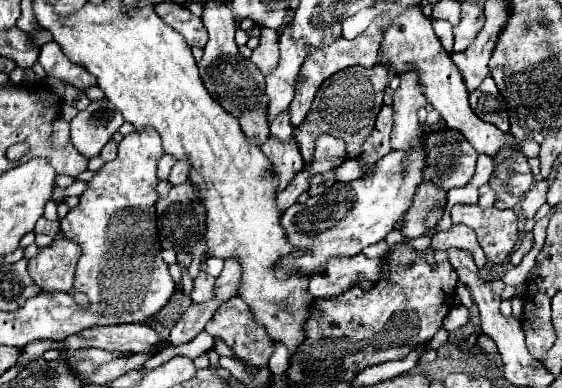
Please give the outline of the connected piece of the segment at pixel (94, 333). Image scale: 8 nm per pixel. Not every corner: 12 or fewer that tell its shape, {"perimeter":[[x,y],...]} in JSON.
{"perimeter":[[142,325],[92,327],[64,341],[36,341],[18,359],[26,366],[46,349],[144,353],[162,343]]}

